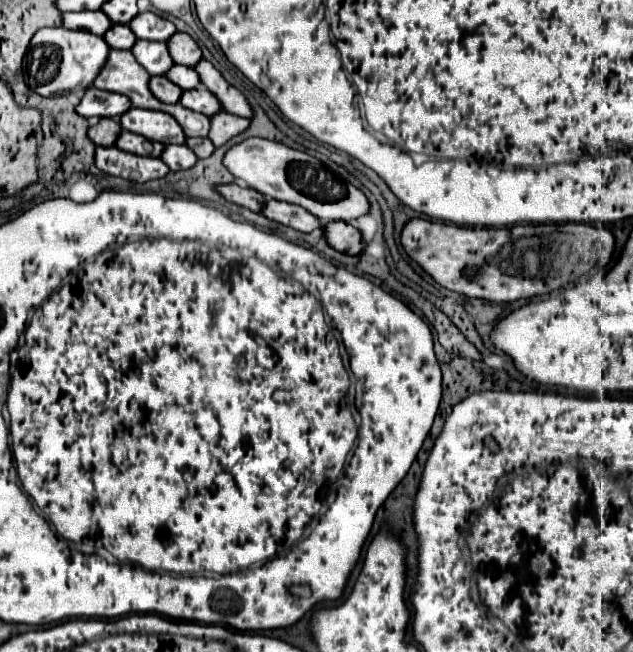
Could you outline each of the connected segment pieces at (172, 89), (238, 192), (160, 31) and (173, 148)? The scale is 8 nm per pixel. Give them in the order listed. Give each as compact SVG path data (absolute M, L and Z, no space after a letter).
M162 75L150 77L150 91L162 103L178 103L178 99L182 95L182 89L178 85L174 85L172 81L168 81L166 77L162 77Z
M238 183L218 185L216 191L218 191L224 199L228 199L228 201L240 205L240 207L246 207L246 209L250 209L250 211L256 211L256 213L262 209L262 203L264 203L262 195L260 195L256 189L250 189L250 187L238 185Z
M152 11L146 13L138 13L128 27L134 31L134 35L138 39L148 39L148 41L168 41L168 37L172 33L176 33L176 27L172 21L168 21L166 17L160 17Z
M168 145L168 147L164 147L160 159L172 171L178 171L178 169L190 169L198 157L186 145Z

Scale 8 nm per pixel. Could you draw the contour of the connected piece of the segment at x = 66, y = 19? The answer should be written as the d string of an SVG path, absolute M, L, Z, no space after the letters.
M86 11L86 13L62 13L62 27L66 29L82 29L94 35L104 35L112 21L102 11Z

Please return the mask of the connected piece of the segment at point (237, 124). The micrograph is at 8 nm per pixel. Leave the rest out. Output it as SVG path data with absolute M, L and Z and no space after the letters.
M216 113L214 117L210 117L210 133L208 133L208 139L220 147L224 145L228 139L236 137L238 133L242 133L246 127L248 127L248 119L244 117L238 117L238 115L230 115L230 113Z

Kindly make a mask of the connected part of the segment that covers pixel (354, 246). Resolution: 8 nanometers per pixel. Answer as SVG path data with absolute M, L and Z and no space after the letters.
M332 221L324 225L324 239L332 249L346 255L358 255L362 251L360 231L346 221Z

